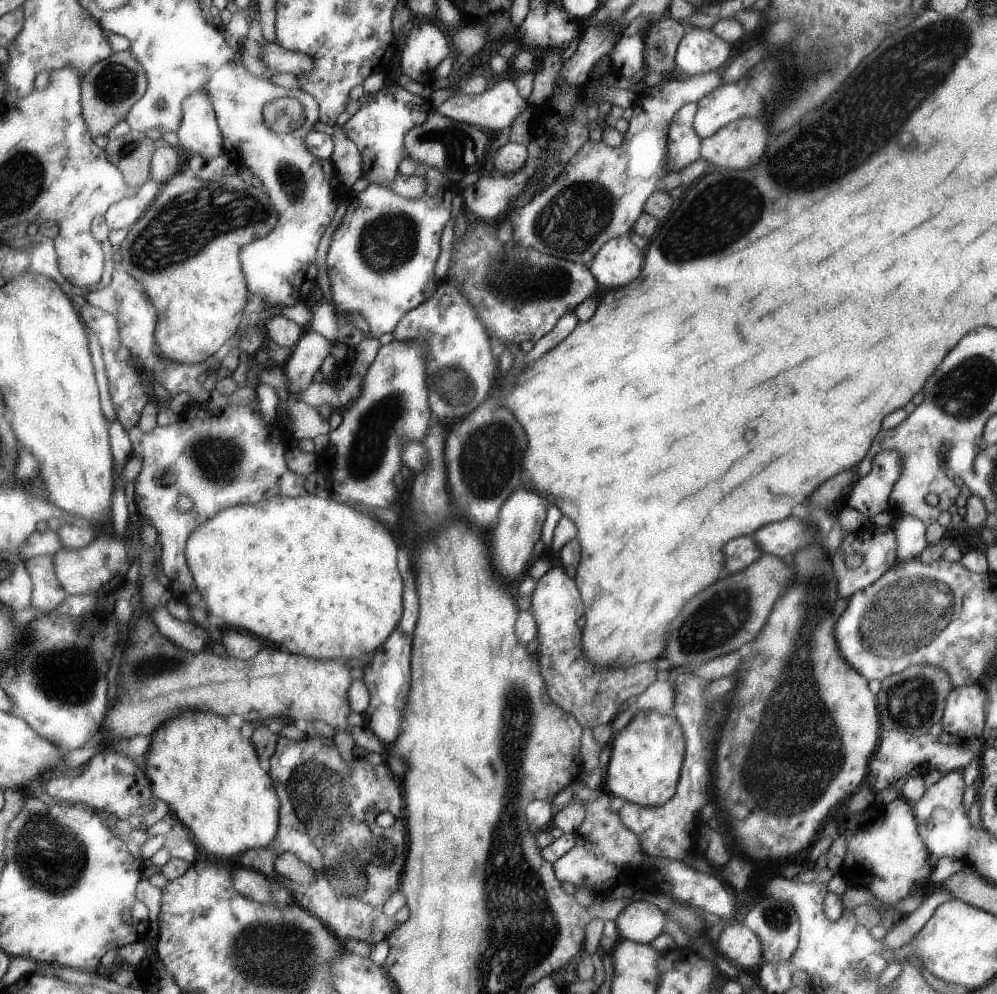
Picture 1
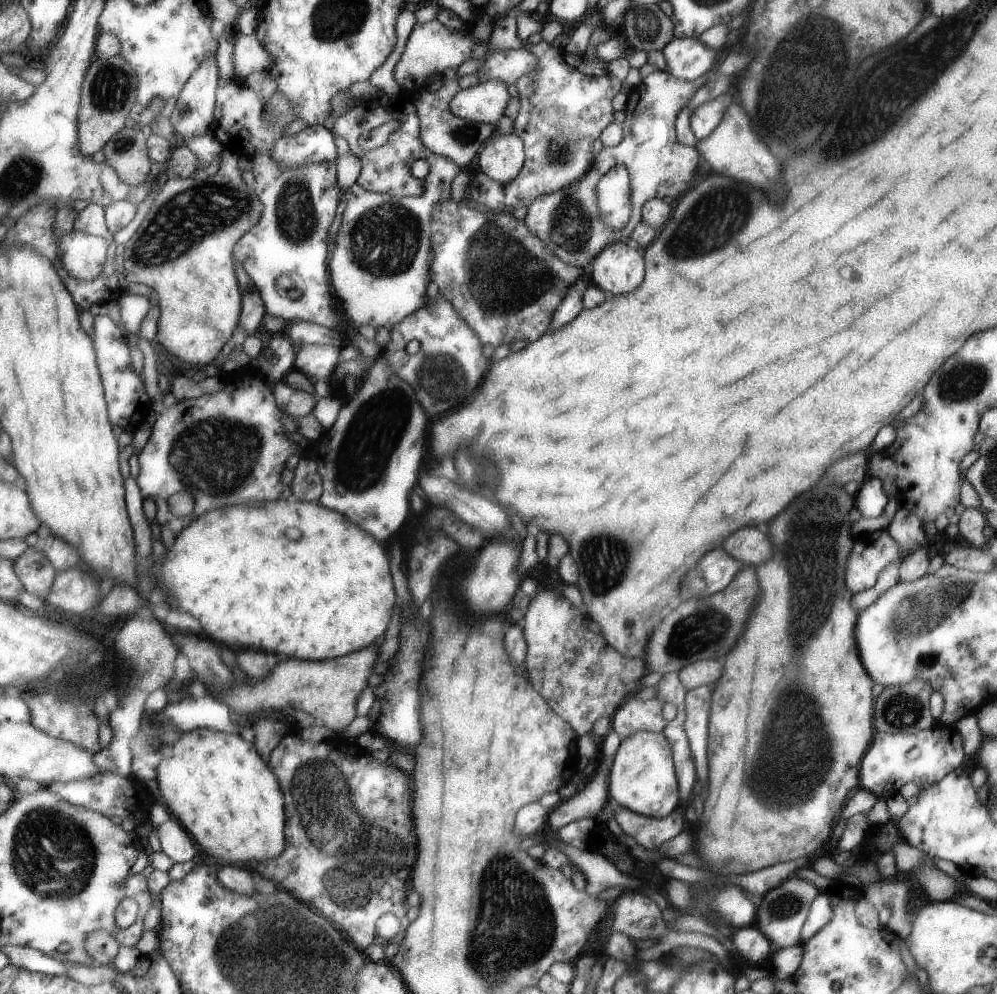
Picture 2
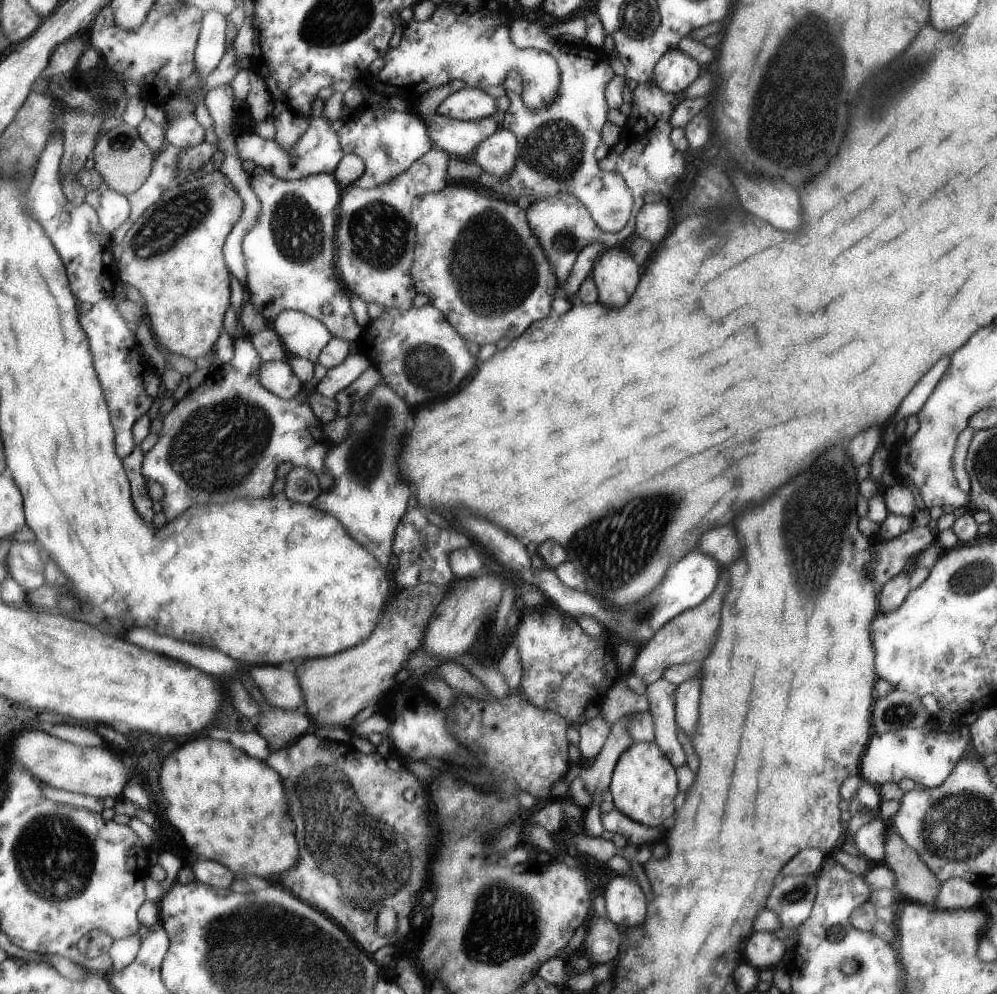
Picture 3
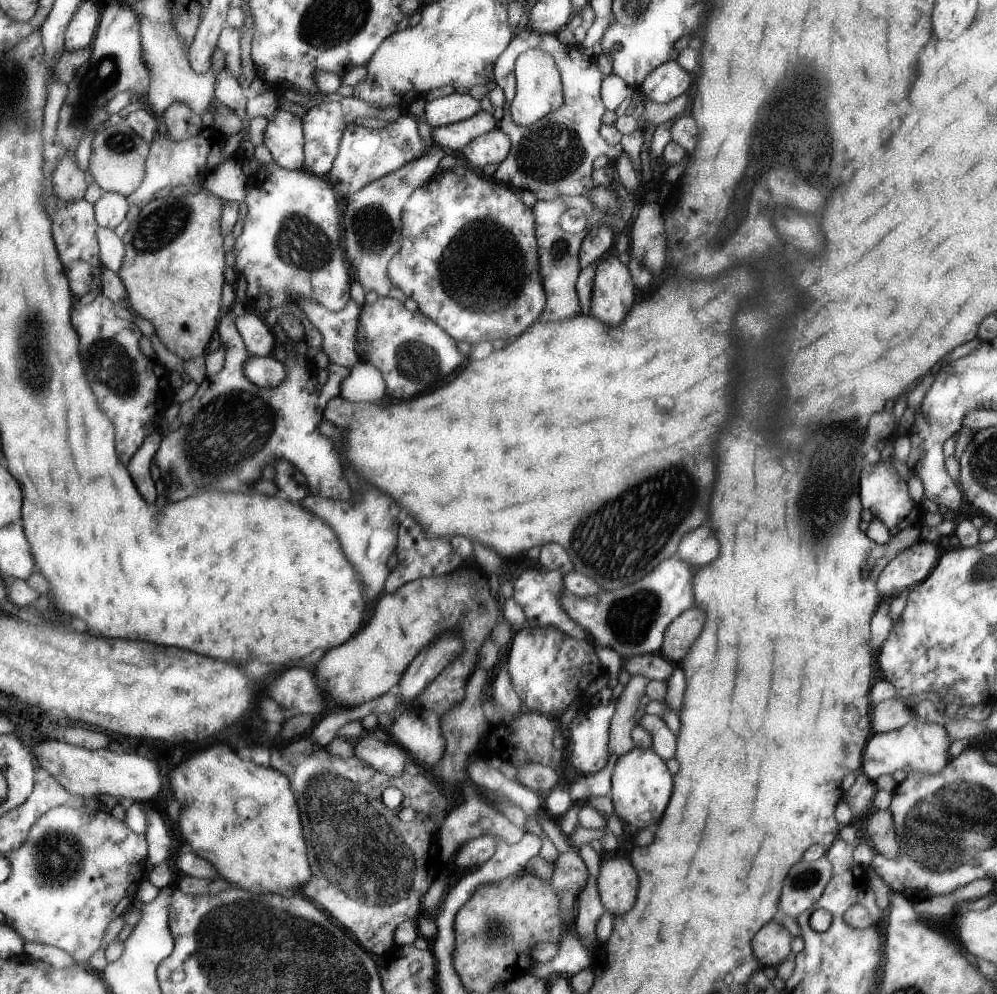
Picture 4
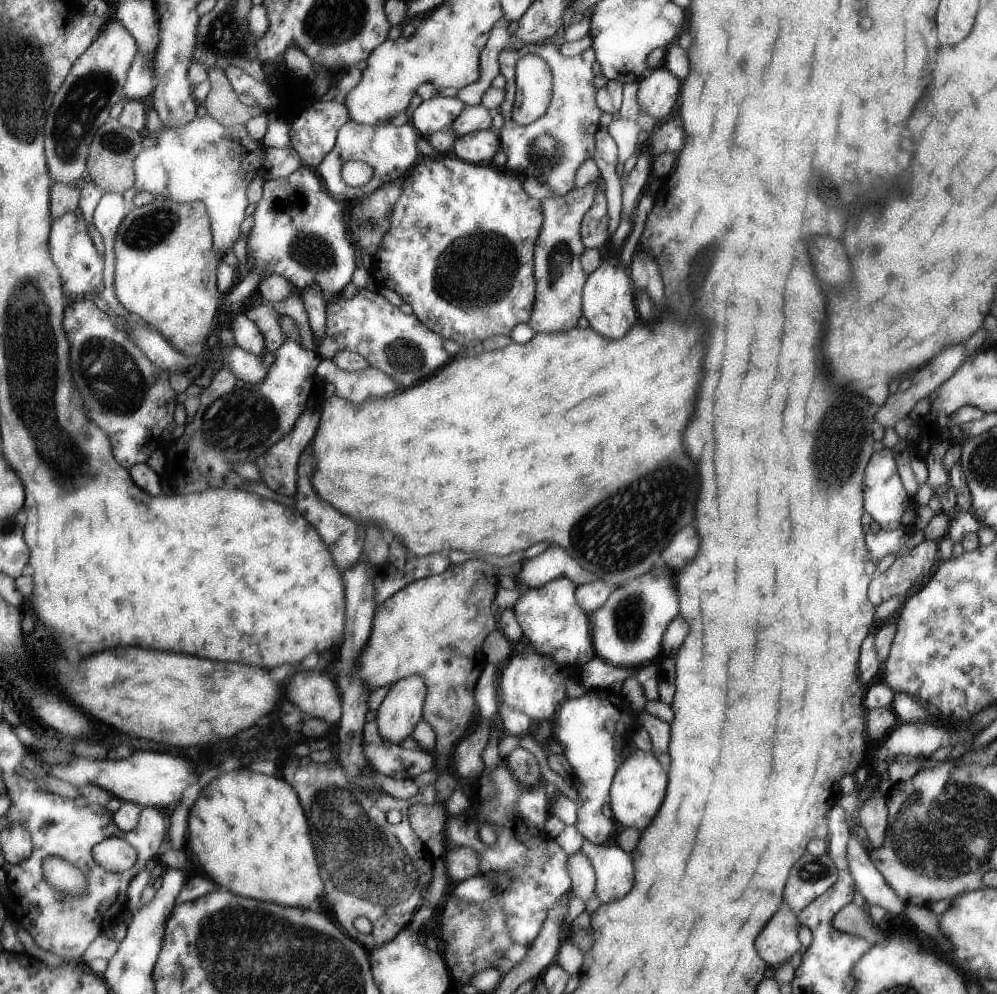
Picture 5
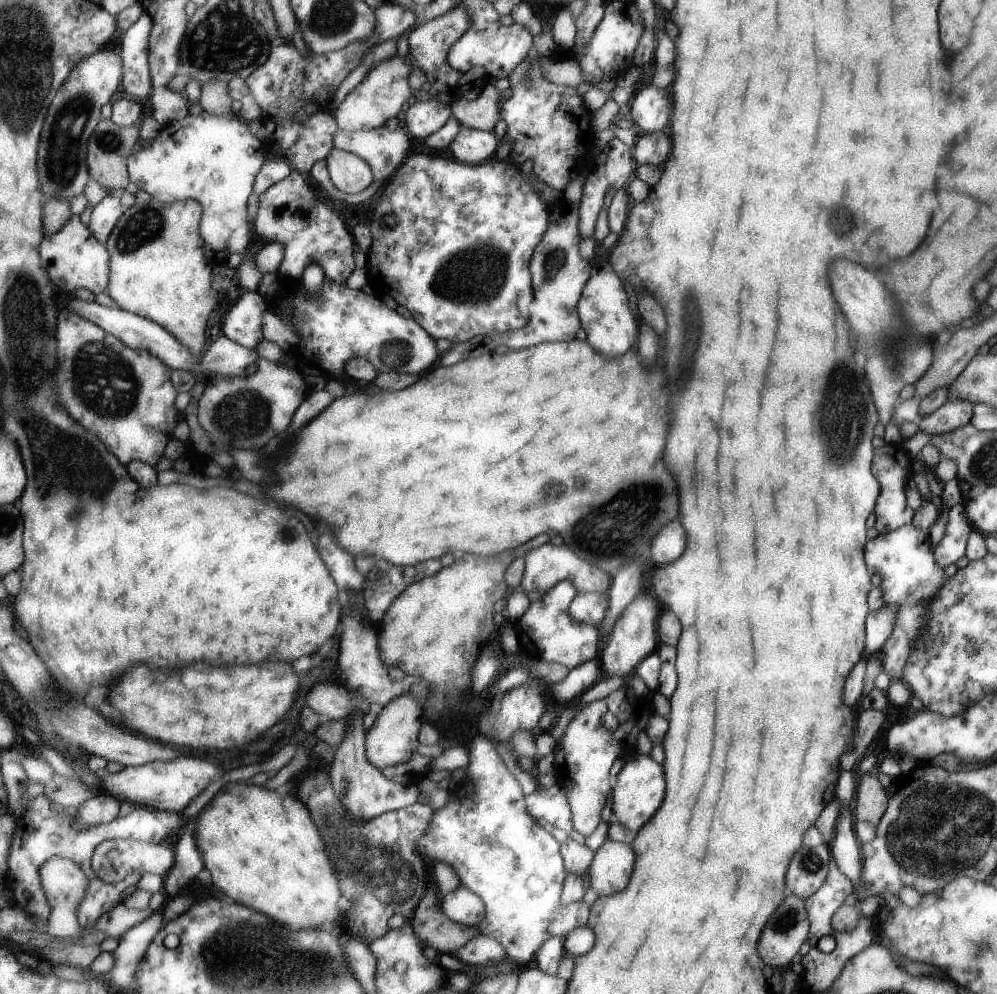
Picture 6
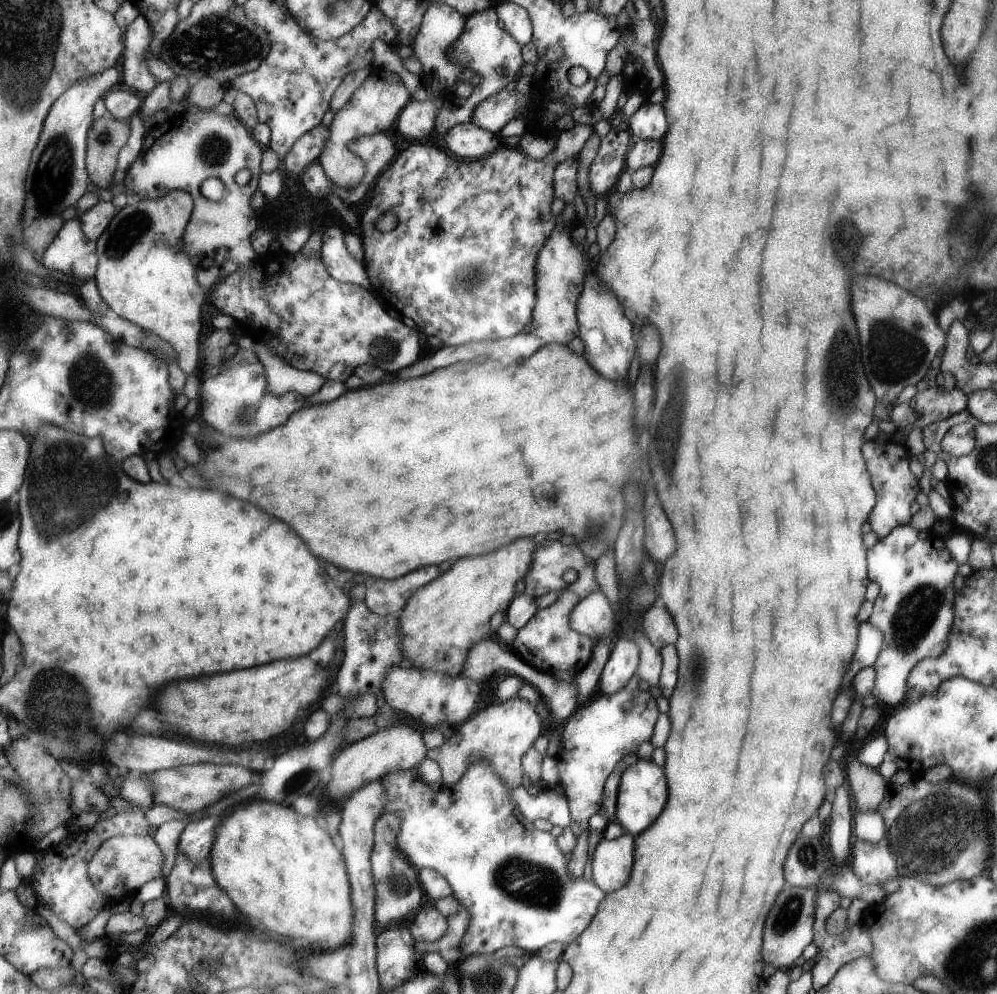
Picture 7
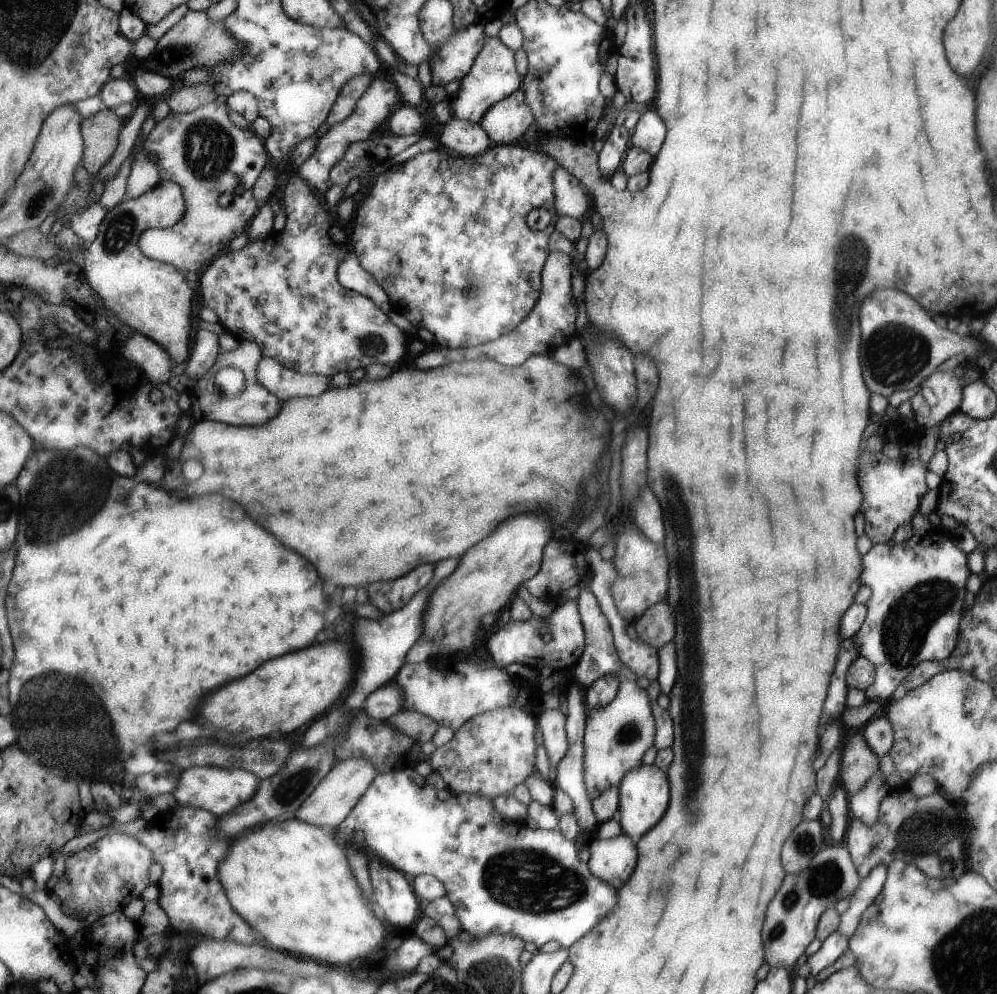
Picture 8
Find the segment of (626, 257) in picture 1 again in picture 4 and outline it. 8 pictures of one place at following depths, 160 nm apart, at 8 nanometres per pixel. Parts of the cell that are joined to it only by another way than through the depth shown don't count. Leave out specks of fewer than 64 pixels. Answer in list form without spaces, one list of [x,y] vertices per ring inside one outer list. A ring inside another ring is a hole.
[[[615,256],[603,258],[594,268],[589,314],[615,326],[632,308],[635,284],[631,284],[632,276]]]

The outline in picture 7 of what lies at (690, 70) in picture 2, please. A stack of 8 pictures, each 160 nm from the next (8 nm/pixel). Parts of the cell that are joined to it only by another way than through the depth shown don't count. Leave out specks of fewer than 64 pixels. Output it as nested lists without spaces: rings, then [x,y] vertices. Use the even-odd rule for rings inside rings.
[[[641,103],[629,117],[626,129],[633,136],[633,140],[661,140],[661,136],[667,130],[664,108],[661,103]]]

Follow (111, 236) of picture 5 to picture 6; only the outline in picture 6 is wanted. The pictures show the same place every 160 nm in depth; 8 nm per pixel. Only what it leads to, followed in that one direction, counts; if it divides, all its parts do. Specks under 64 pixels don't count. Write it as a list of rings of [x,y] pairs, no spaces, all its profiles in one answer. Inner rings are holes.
[[[109,196],[94,207],[88,228],[99,242],[106,244],[123,214],[121,198]]]

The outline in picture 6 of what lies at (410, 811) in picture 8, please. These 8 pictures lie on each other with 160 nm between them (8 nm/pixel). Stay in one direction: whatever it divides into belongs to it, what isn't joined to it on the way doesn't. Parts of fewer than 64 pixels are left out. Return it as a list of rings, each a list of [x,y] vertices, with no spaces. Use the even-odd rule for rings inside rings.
[[[473,735],[466,767],[460,785],[447,790],[447,802],[433,810],[425,836],[417,842],[417,850],[427,860],[449,864],[459,878],[459,887],[479,896],[484,906],[483,919],[477,926],[479,935],[497,940],[509,960],[522,967],[534,961],[537,950],[549,938],[565,938],[573,928],[587,925],[591,910],[582,899],[568,904],[561,902],[565,868],[560,843],[536,826],[528,815],[521,787],[497,755],[492,742]]]

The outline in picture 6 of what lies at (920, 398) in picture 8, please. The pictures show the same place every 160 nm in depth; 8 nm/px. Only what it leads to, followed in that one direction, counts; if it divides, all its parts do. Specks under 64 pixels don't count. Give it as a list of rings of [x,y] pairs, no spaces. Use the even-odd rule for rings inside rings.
[[[949,400],[925,417],[915,422],[919,430],[929,435],[942,434],[964,426],[972,416],[972,405],[965,400]]]

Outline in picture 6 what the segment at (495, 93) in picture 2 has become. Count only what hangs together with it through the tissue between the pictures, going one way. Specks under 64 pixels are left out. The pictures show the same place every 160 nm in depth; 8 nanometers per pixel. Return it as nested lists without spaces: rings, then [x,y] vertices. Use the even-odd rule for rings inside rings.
[[[432,97],[425,102],[416,102],[408,109],[405,116],[407,134],[412,139],[430,140],[433,132],[441,129],[441,126],[448,122],[451,112],[450,104],[440,102],[437,97]]]

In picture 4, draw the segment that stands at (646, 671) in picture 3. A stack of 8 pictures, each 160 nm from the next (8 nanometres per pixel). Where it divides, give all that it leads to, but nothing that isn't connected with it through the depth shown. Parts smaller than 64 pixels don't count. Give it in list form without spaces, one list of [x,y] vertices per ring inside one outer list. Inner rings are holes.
[[[695,606],[681,612],[663,632],[658,653],[673,664],[678,664],[687,654],[693,640],[699,636],[703,622],[705,622],[705,614]],[[630,676],[620,696],[616,698],[615,710],[609,724],[609,753],[618,757],[629,753],[635,747],[631,733],[636,726],[635,712],[639,699],[645,695],[645,684],[648,680],[643,676]]]

